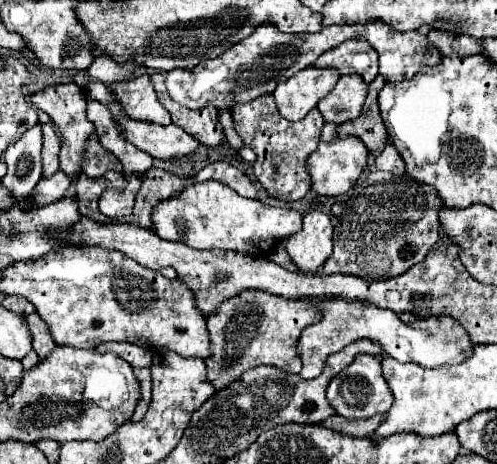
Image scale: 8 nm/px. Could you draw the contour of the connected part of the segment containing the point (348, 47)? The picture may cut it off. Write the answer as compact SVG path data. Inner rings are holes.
M347 40L339 44L337 48L321 54L315 68L333 68L341 76L343 74L359 74L363 76L363 82L371 84L375 80L377 72L377 52L365 42L365 40Z

